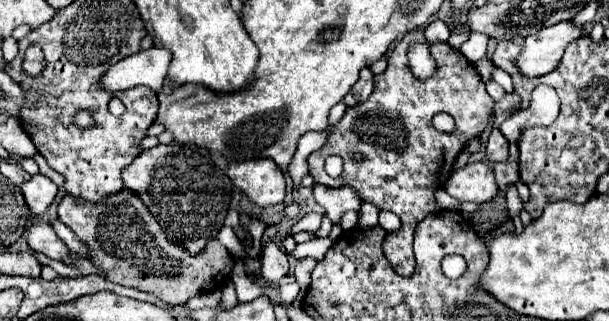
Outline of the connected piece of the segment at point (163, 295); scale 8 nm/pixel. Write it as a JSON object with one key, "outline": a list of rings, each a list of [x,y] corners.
{"outline":[[[127,188],[101,202],[87,202],[67,194],[59,202],[57,212],[59,220],[89,246],[91,262],[103,268],[111,282],[151,292],[169,304],[183,304],[201,292],[221,288],[235,264],[235,258],[217,238],[209,240],[197,256],[189,256],[181,246],[167,242],[163,228],[149,214],[147,206]]]}

